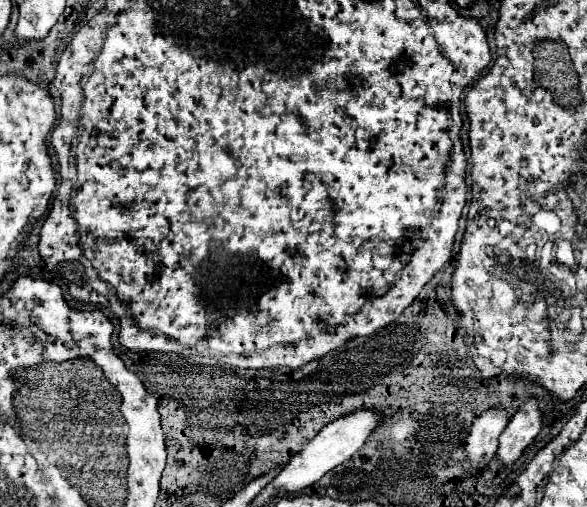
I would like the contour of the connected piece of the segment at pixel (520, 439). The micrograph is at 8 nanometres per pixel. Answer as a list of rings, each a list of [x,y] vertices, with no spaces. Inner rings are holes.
[[[527,400],[517,414],[509,420],[503,436],[499,436],[497,458],[501,466],[513,464],[523,450],[533,442],[533,438],[541,430],[541,410],[537,400]]]

